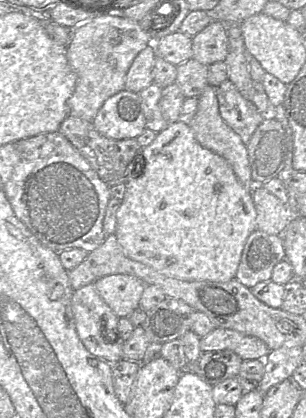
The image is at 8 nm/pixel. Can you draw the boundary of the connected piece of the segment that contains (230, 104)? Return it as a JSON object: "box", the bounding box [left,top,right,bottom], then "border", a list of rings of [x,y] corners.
{"box":[215,79,265,147],"border":[[[229,79],[215,87],[215,93],[222,119],[240,136],[247,147],[248,141],[265,115],[259,112]]]}

